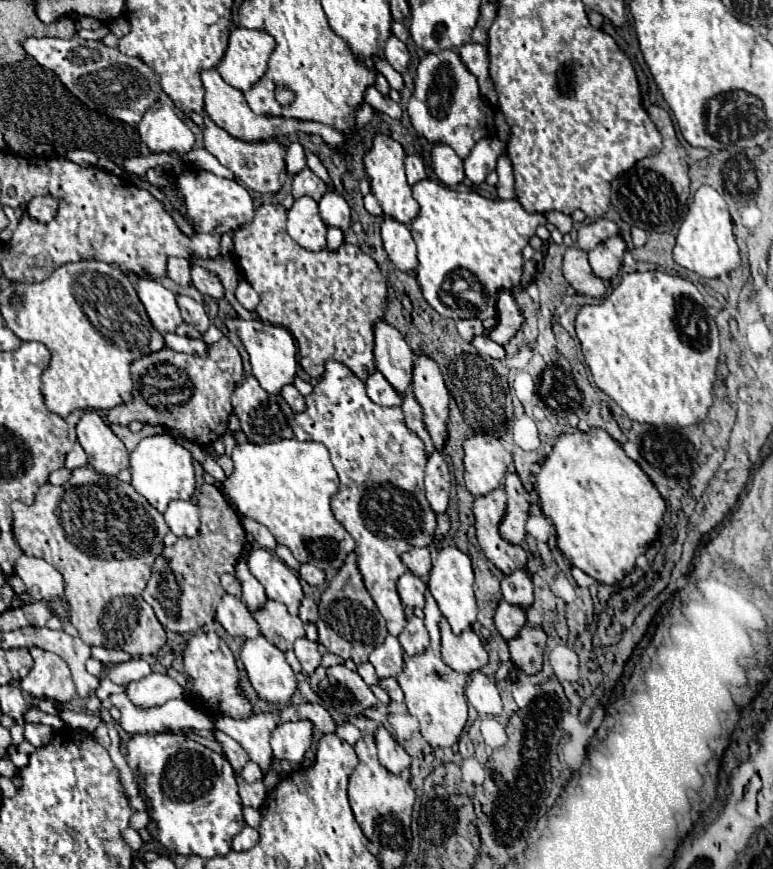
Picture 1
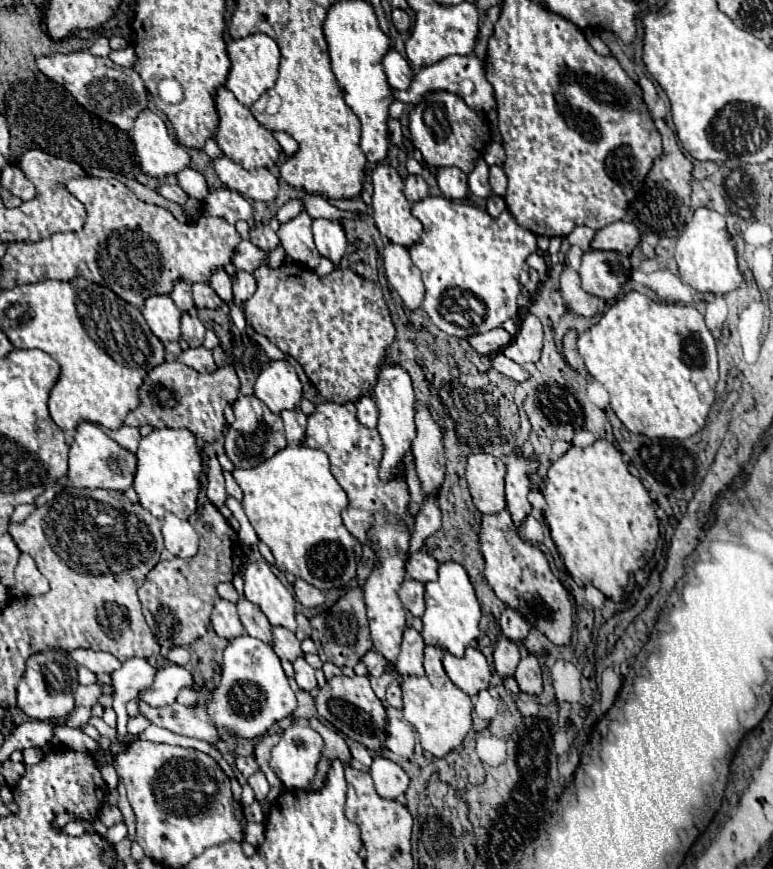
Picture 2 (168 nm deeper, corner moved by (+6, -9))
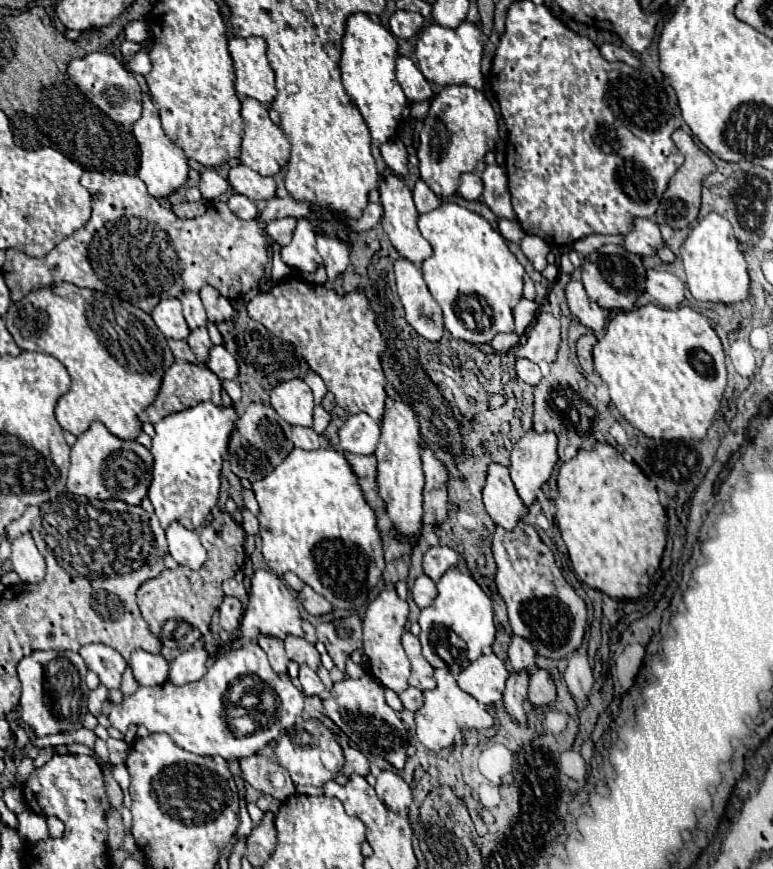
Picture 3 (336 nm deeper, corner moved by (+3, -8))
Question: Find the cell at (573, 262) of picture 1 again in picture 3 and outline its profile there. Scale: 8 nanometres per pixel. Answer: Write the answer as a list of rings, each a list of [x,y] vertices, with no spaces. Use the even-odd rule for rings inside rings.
[[[570,281],[566,285],[566,299],[568,299],[568,307],[572,311],[572,315],[582,323],[586,325],[588,329],[592,331],[602,331],[604,329],[604,323],[606,323],[606,311],[596,305],[594,301],[588,299],[586,291],[584,291],[584,285],[582,281]]]

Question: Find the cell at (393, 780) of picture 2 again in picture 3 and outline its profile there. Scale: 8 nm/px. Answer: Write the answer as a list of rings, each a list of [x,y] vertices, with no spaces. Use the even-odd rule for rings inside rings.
[[[388,769],[376,777],[376,793],[378,799],[396,813],[406,813],[412,803],[410,785],[398,773]]]

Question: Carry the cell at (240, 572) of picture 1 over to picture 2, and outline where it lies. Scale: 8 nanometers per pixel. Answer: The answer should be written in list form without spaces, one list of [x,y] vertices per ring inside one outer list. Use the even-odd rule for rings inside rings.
[[[241,598],[241,602],[237,604],[237,612],[239,612],[241,624],[245,626],[247,634],[271,646],[273,636],[271,636],[271,626],[269,626],[265,614],[261,614],[261,610],[257,610],[257,606],[253,606],[245,598]]]

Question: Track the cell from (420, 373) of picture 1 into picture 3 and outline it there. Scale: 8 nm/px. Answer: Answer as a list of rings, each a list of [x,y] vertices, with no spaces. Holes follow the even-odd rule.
[[[422,449],[422,467],[426,475],[424,485],[424,525],[440,525],[446,519],[448,503],[448,469],[436,459],[432,449]]]

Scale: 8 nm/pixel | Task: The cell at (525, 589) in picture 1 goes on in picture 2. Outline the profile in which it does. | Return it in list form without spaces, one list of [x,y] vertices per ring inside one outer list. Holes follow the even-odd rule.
[[[507,608],[503,612],[499,624],[501,624],[503,636],[513,640],[513,642],[517,642],[517,644],[521,644],[527,638],[527,634],[529,634],[529,624],[521,618],[521,614],[517,614],[517,610],[509,610]]]

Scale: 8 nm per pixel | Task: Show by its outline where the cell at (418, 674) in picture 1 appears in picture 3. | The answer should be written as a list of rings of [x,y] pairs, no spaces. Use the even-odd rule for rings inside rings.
[[[434,669],[434,677],[436,677],[436,683],[438,683],[436,689],[422,693],[424,705],[414,713],[416,735],[418,735],[418,739],[424,747],[428,747],[430,751],[440,751],[440,749],[452,747],[456,743],[456,735],[460,731],[492,727],[494,719],[486,711],[486,707],[480,705],[472,695],[462,691],[458,687],[454,675],[448,673],[448,669]]]

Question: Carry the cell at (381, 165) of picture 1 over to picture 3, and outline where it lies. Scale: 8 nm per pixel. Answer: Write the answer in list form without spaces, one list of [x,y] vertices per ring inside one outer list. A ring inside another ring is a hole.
[[[388,175],[384,179],[380,179],[380,203],[384,207],[384,215],[382,215],[382,225],[384,225],[384,231],[388,235],[388,239],[392,241],[392,245],[396,247],[396,251],[406,257],[408,261],[420,265],[426,257],[432,255],[432,247],[430,243],[420,235],[418,231],[418,211],[414,207],[414,201],[412,201],[412,193],[410,189],[404,185],[404,181],[398,177],[398,175]]]

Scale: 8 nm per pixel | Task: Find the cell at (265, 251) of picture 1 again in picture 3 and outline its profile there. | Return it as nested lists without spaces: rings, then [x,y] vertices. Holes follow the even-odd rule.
[[[298,279],[294,287],[278,283],[270,291],[256,295],[246,309],[250,319],[262,323],[280,341],[296,347],[298,355],[324,379],[328,391],[334,393],[338,407],[352,415],[366,411],[372,419],[382,419],[386,399],[382,353],[386,341],[364,293],[356,289],[342,295],[324,285],[306,285]]]

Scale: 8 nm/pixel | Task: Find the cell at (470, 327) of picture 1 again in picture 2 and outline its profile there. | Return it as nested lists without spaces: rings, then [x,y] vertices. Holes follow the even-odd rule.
[[[497,328],[497,330],[485,332],[485,334],[475,334],[473,338],[467,338],[467,340],[479,354],[491,354],[491,352],[503,350],[511,342],[511,336],[507,330]]]

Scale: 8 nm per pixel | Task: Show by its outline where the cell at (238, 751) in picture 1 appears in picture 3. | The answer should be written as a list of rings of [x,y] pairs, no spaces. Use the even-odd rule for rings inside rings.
[[[252,755],[240,761],[242,777],[258,791],[272,795],[278,801],[288,799],[296,793],[294,783],[288,775],[288,771],[276,763],[272,763],[264,755]]]

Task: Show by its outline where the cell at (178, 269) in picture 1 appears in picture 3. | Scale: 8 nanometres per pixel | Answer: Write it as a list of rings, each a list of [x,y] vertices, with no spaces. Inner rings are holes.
[[[186,291],[182,297],[180,297],[180,303],[184,307],[184,319],[188,323],[190,329],[196,329],[200,325],[206,325],[206,311],[202,307],[202,301],[198,297],[198,293],[194,291]]]

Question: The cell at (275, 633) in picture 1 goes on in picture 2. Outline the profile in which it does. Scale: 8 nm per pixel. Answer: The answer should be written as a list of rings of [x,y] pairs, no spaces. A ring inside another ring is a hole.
[[[281,626],[273,628],[273,652],[281,660],[289,660],[289,662],[293,662],[295,658],[303,656],[301,642],[295,638],[295,634],[291,630],[285,630]]]

